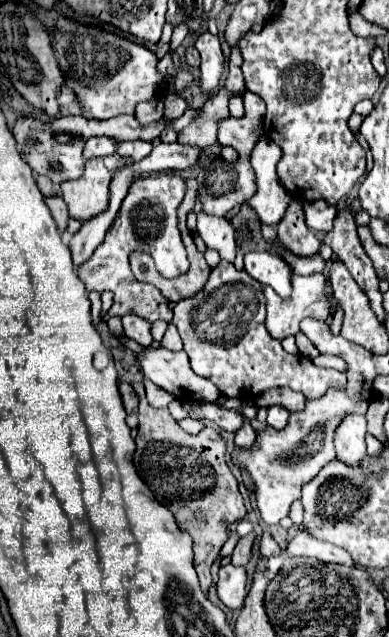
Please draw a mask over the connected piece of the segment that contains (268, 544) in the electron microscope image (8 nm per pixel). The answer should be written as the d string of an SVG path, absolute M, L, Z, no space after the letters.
M264 531L262 534L260 542L260 552L266 558L278 556L282 553L282 549L272 538L269 531Z

